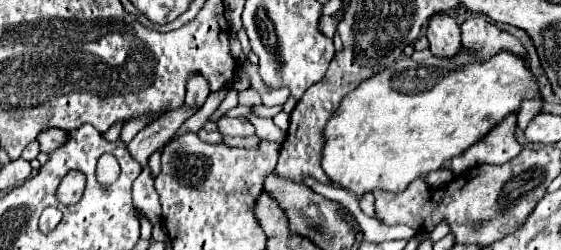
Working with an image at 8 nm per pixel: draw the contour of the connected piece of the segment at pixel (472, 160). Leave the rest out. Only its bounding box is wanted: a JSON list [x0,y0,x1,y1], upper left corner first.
[450,114,522,175]

